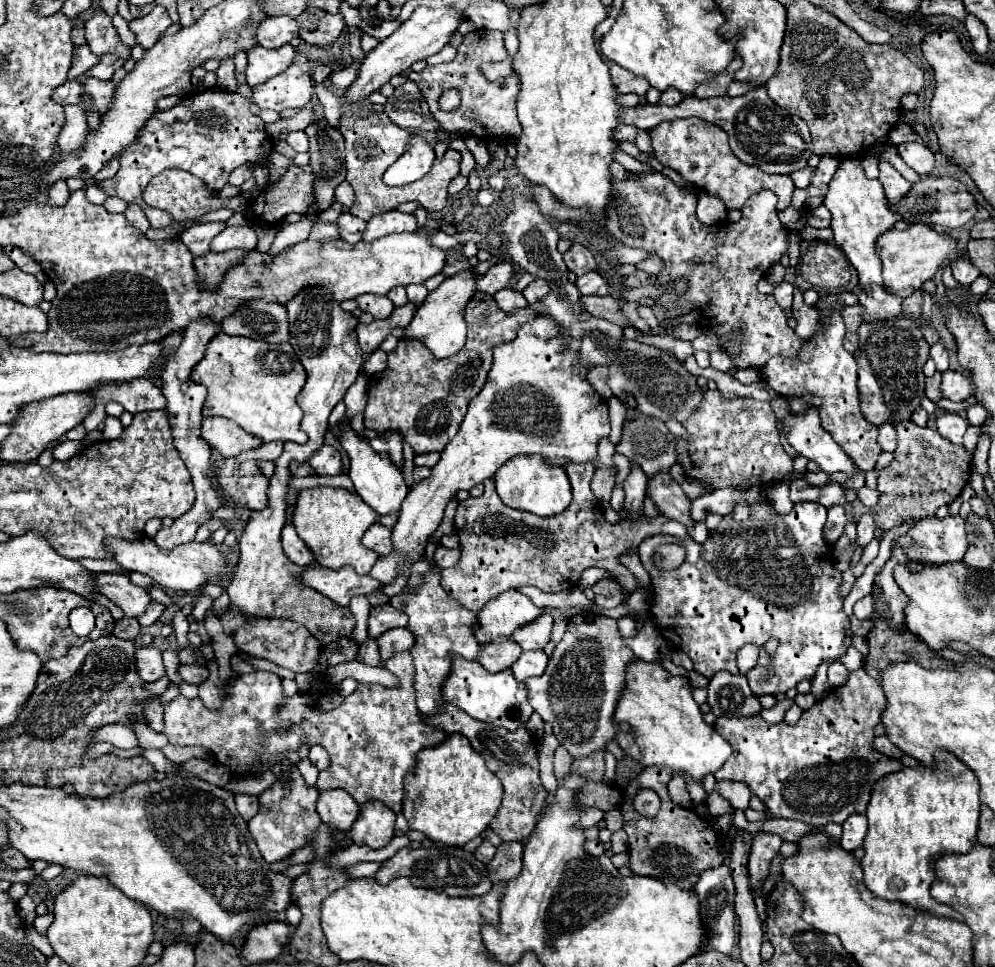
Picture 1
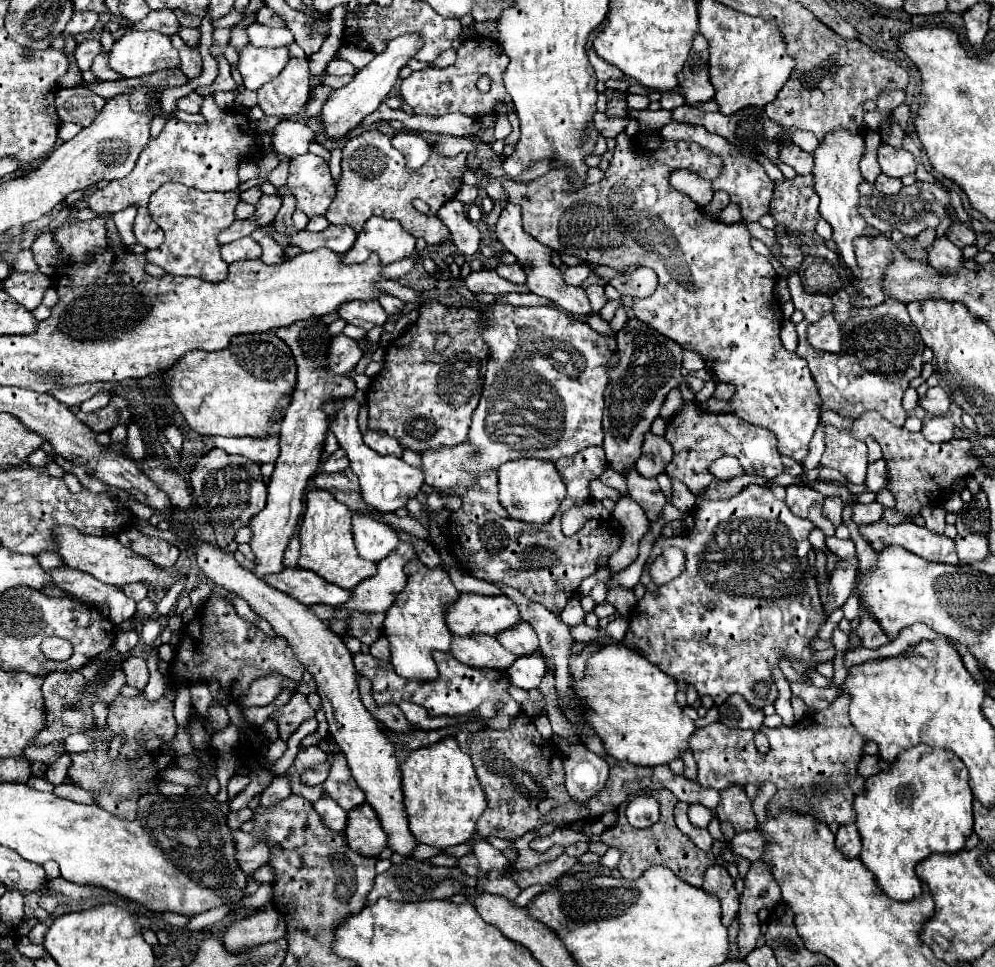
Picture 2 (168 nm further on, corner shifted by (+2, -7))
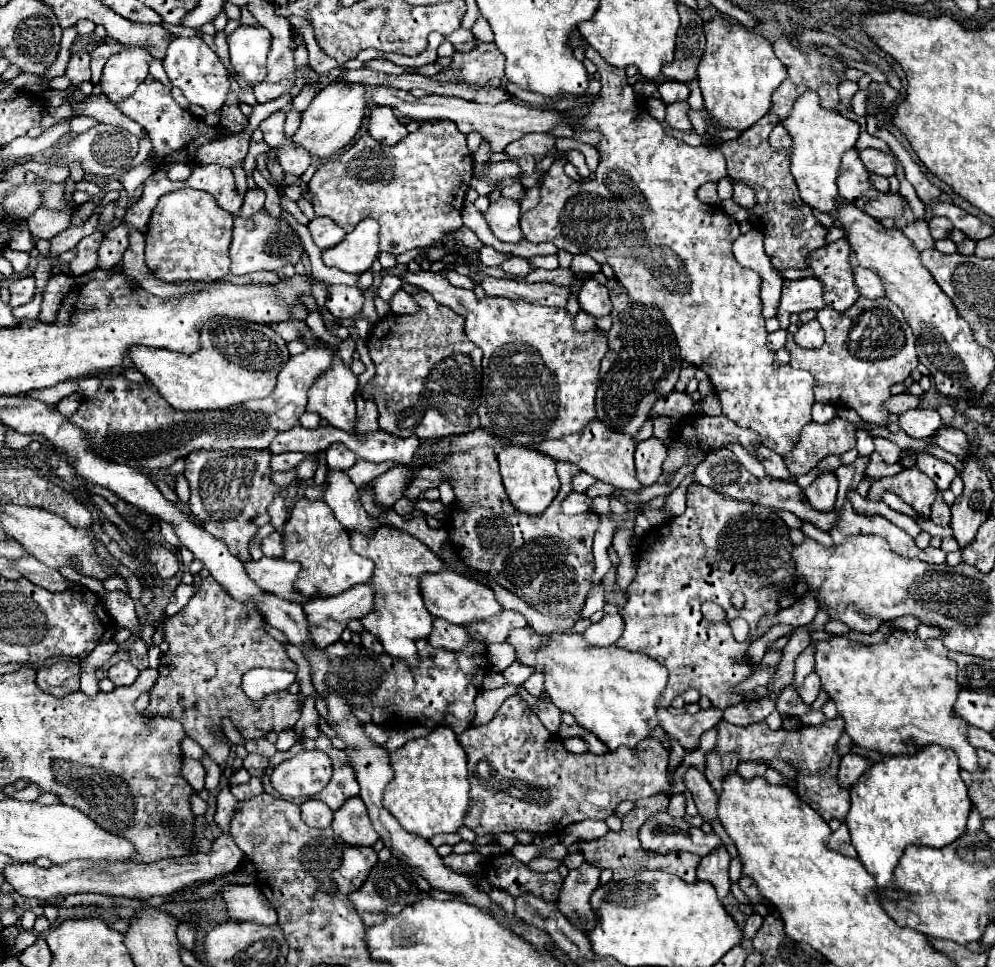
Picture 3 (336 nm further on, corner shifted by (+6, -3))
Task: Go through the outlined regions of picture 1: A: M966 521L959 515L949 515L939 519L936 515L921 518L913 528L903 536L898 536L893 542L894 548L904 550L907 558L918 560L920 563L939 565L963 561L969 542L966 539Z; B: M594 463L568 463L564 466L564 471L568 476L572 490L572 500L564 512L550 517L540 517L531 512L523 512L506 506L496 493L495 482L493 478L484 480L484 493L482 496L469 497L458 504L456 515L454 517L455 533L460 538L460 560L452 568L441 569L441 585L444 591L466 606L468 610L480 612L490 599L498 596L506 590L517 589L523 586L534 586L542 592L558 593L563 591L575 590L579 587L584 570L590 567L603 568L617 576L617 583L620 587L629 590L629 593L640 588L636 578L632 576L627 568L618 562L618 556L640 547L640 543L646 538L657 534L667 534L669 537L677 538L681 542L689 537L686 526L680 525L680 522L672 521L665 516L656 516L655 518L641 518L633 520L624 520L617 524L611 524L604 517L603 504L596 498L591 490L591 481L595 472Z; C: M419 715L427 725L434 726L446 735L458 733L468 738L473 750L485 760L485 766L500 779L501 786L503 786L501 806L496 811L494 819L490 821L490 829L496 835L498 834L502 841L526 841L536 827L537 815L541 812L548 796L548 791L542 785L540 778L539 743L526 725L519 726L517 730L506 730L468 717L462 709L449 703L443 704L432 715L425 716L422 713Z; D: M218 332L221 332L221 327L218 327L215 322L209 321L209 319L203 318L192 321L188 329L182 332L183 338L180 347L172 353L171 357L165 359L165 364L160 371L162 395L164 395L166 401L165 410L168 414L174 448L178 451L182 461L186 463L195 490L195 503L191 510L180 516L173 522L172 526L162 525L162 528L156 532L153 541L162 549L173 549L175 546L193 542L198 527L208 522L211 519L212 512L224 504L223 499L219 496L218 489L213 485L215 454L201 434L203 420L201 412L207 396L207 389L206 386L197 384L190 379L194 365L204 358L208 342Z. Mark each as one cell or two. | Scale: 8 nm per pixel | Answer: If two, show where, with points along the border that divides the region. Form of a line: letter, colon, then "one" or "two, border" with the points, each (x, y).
A: one
B: one
C: one
D: one

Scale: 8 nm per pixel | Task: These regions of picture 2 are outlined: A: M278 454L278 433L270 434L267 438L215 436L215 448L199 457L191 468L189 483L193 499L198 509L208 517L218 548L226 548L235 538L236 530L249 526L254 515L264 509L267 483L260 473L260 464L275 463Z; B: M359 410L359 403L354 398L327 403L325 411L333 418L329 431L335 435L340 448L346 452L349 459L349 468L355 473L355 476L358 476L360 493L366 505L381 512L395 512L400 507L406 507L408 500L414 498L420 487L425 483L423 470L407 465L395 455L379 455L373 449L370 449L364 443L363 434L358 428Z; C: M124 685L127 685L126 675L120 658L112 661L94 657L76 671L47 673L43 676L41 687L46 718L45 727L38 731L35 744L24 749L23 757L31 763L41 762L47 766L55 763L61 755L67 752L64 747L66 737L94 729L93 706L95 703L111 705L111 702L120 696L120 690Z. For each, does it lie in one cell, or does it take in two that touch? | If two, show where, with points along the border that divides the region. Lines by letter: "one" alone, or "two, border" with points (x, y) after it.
A: two, border (215, 448), (221, 448), (231, 454), (238, 454), (260, 463)
B: one
C: two, border (64, 740), (57, 738), (49, 744), (34, 744)

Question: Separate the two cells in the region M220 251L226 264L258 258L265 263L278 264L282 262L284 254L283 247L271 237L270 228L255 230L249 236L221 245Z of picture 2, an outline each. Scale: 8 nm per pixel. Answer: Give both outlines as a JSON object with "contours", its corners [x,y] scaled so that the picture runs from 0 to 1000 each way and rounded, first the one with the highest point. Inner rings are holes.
{"contours":[[[[271,236],[266,238],[256,238],[250,243],[263,255],[262,270],[270,273],[279,273],[284,269],[285,259],[272,245]]],[[[250,244],[243,245],[228,253],[222,253],[221,260],[227,273],[241,269],[257,269],[263,265],[263,255]]]]}

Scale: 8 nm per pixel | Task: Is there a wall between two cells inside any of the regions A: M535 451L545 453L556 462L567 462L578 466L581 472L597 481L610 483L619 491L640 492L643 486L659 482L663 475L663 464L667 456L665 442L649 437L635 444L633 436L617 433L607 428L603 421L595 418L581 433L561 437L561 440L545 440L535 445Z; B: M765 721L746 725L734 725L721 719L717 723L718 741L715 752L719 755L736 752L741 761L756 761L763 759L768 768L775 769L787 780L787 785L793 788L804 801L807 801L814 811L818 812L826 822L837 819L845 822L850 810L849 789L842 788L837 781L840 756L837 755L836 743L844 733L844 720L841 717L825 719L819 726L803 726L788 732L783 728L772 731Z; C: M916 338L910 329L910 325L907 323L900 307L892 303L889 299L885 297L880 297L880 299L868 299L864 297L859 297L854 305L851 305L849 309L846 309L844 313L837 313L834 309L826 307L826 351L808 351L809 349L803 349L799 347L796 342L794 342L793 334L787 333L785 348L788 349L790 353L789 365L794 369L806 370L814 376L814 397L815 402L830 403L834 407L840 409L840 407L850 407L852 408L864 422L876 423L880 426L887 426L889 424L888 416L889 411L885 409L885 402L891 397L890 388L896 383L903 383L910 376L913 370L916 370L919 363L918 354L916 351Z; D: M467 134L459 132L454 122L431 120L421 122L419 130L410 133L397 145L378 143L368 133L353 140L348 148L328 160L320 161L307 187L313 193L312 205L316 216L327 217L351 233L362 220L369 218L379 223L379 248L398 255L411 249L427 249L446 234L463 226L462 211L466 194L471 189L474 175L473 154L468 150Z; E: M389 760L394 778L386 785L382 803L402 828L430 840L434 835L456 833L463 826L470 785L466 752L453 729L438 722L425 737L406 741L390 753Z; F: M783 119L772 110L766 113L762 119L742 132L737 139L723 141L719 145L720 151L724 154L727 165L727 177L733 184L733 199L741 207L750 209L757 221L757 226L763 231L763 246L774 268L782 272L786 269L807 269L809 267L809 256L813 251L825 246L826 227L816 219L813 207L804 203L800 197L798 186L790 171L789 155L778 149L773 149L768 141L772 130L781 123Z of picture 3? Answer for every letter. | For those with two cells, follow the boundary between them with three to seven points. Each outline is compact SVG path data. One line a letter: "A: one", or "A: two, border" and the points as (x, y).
A: two, border (637, 444), (634, 450), (634, 473), (637, 481), (642, 486)
B: one
C: one
D: one
E: one
F: two, border (731, 180), (744, 181), (754, 190), (754, 203), (752, 206)

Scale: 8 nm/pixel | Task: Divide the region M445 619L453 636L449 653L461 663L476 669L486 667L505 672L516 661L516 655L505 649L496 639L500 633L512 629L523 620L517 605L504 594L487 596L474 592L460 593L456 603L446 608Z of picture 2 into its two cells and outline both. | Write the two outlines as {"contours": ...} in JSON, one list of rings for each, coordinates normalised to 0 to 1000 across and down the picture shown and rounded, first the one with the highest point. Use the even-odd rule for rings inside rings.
{"contours":[[[[476,612],[462,613],[458,624],[448,629],[447,640],[450,650],[454,654],[454,658],[457,659],[499,659],[509,650],[515,650],[517,646],[526,641],[520,626],[507,614],[489,616]]],[[[455,658],[451,675],[472,690],[488,690],[506,695],[510,694],[520,680],[517,675],[505,668],[498,659],[491,658]]]]}

